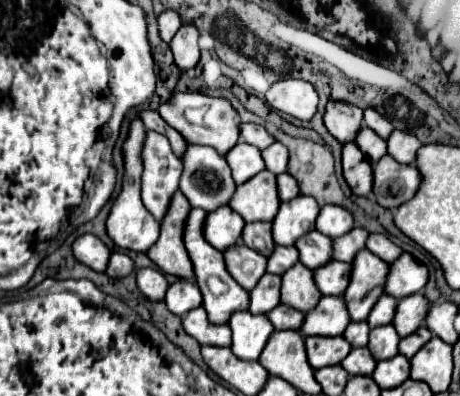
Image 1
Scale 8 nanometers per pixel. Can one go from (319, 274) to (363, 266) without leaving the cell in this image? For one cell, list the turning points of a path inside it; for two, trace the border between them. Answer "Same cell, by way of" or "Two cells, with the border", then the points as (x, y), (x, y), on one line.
Two cells, with the border (343, 296), (346, 292), (346, 289), (348, 288), (348, 285), (350, 284), (351, 270), (353, 269), (353, 265), (351, 264), (351, 262)

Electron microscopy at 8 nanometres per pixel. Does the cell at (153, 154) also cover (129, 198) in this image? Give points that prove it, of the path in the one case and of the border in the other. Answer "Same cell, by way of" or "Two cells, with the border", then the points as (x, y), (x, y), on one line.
Two cells, with the border (147, 130), (142, 151), (141, 198), (144, 207), (150, 211), (151, 216), (154, 216), (156, 221), (161, 222)

